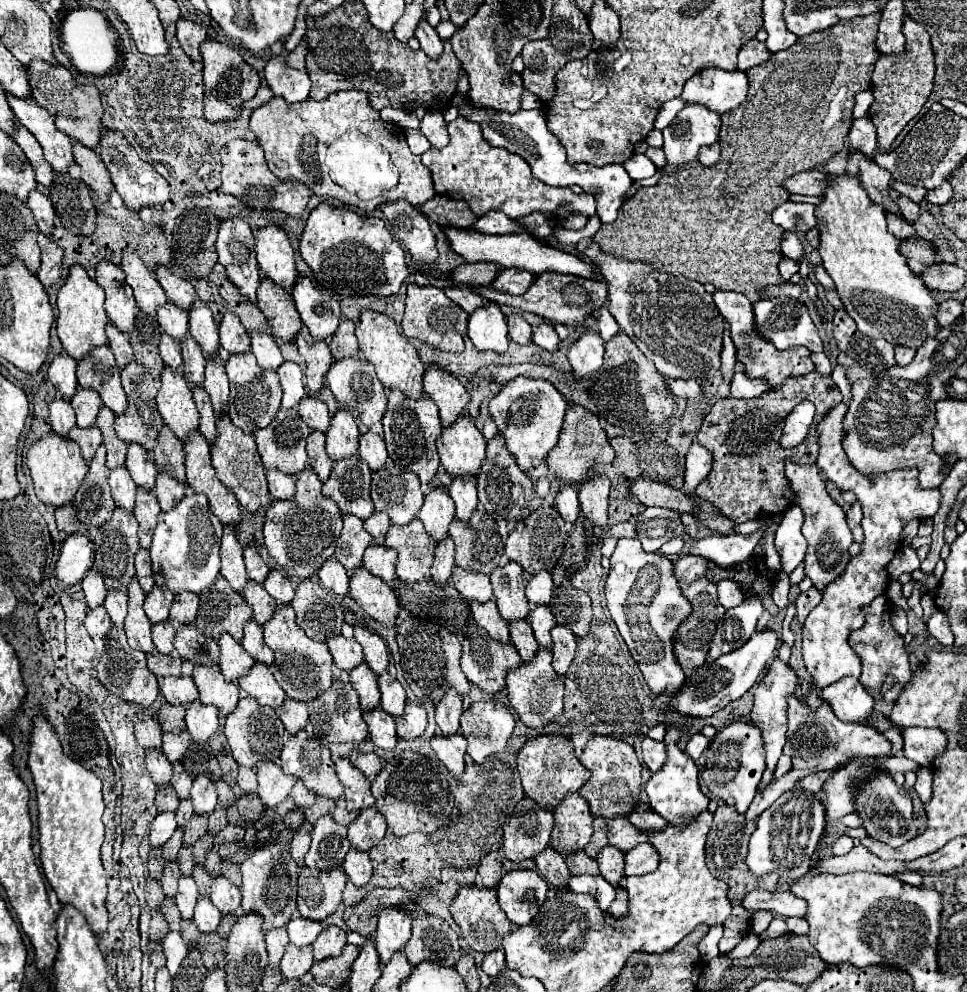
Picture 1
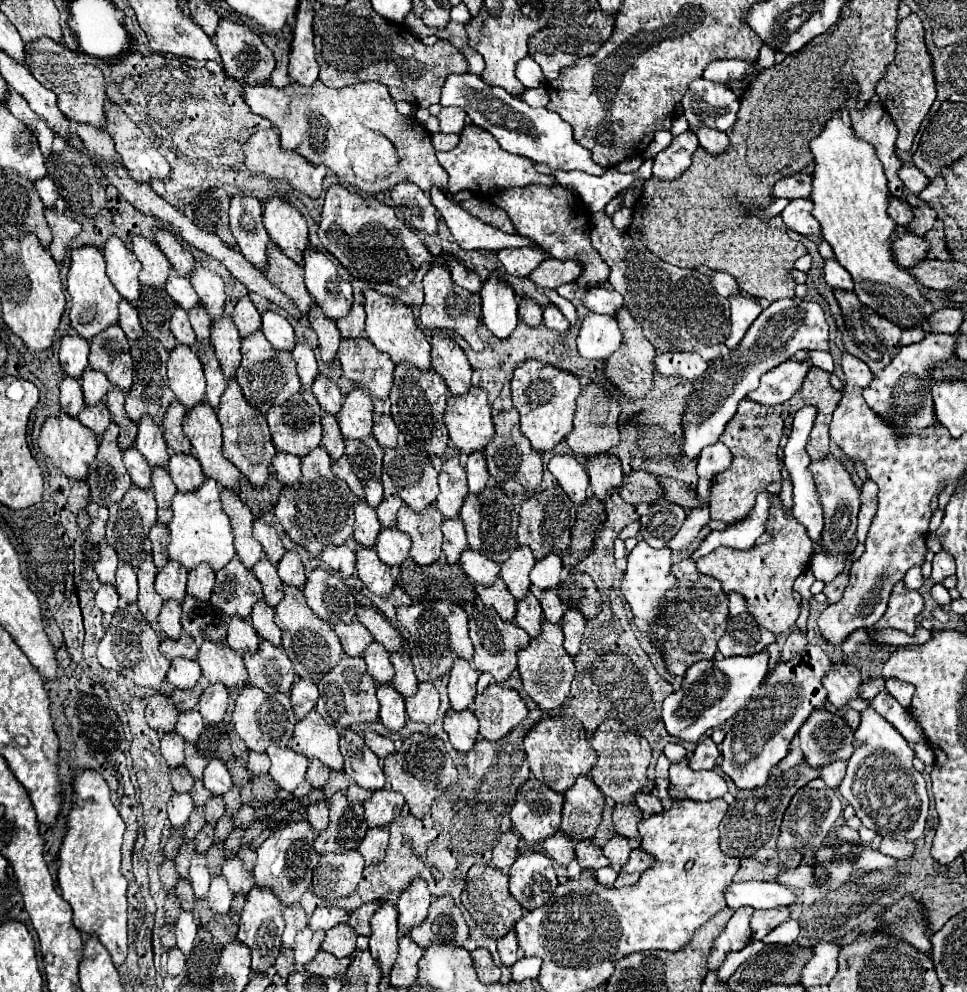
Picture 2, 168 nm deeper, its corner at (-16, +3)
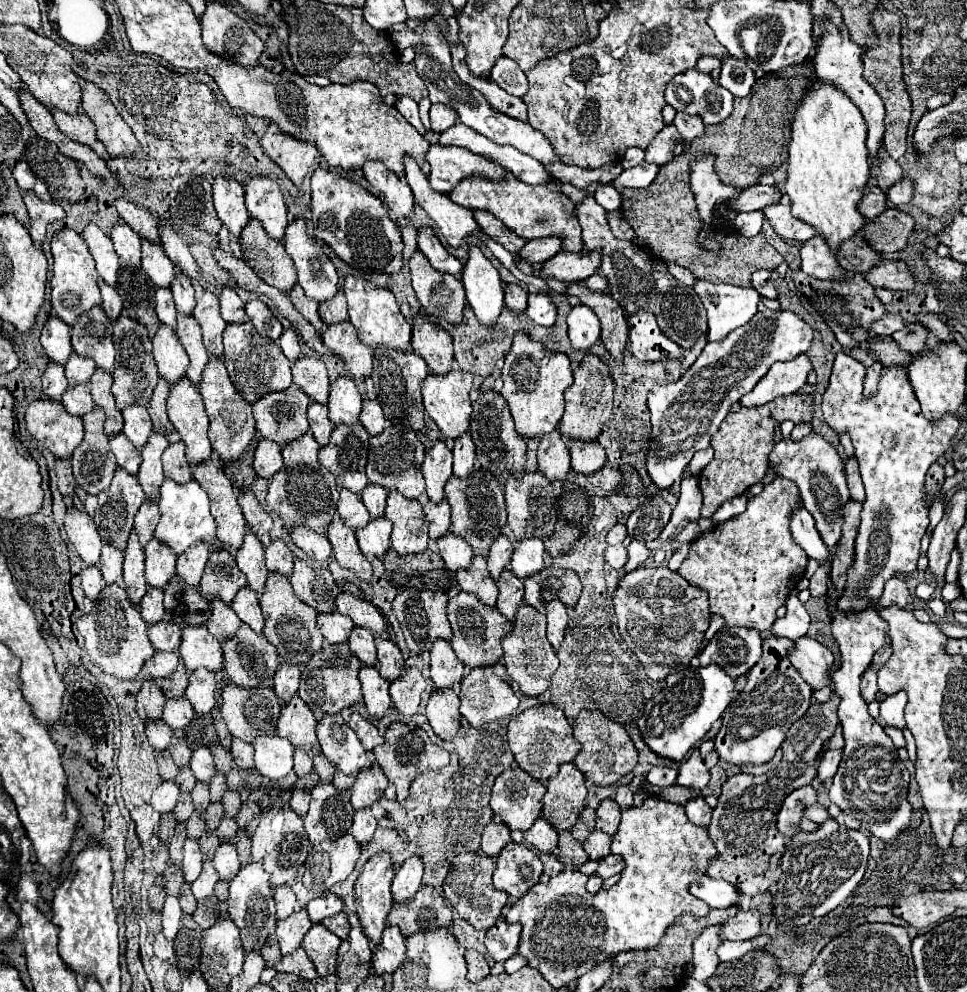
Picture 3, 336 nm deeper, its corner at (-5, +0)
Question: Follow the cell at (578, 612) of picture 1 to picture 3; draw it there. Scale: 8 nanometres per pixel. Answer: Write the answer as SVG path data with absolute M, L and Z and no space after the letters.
M555 565L543 567L537 575L537 583L541 585L541 597L545 603L559 599L567 607L573 607L581 595L581 583L573 569L563 569Z

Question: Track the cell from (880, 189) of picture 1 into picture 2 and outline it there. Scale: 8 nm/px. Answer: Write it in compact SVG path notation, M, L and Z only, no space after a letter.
M850 86L848 90L848 108L850 108L850 118L852 118L852 128L860 140L870 142L876 148L876 156L884 164L884 174L888 178L888 188L892 196L898 196L904 200L904 184L898 178L898 170L902 168L900 158L896 156L896 136L898 130L888 116L888 112L878 104L878 102L868 102L864 110L856 110L854 98L858 96L856 86Z

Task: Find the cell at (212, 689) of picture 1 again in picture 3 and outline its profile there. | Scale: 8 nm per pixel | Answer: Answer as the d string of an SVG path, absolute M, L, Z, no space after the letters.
M203 625L183 629L179 653L181 653L181 659L185 661L187 671L195 671L197 667L217 671L223 667L221 643L217 637L209 635L207 627Z

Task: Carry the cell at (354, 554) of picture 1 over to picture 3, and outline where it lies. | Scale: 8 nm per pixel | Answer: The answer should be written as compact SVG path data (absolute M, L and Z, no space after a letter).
M339 489L339 503L337 503L337 511L341 515L341 519L345 521L345 525L349 525L351 529L359 529L359 527L365 527L371 517L365 509L365 505L361 503L359 495L355 495L353 491L349 489Z

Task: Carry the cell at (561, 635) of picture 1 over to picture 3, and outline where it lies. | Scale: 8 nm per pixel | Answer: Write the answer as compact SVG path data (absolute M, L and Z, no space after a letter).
M549 601L545 609L547 609L547 639L553 645L553 649L559 649L567 627L567 607L561 601Z

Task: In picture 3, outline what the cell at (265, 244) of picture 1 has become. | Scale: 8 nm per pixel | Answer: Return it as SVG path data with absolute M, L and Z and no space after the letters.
M253 177L245 185L247 211L261 219L263 229L271 239L283 239L287 227L287 207L281 189L267 177Z

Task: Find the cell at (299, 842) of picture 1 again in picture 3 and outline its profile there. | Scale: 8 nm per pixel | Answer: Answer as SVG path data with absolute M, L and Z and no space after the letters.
M295 789L293 795L291 795L289 805L293 807L293 811L295 811L297 815L303 817L303 815L307 813L307 809L309 809L309 799L311 799L309 789Z

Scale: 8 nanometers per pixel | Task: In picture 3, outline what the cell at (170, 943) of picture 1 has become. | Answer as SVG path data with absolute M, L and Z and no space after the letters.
M173 895L165 897L165 905L163 905L163 935L167 939L175 939L177 931L179 931L179 921L181 921L181 907L179 907L179 899Z

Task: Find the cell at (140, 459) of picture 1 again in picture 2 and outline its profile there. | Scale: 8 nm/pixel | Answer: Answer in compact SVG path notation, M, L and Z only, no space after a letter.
M144 416L138 424L138 436L136 436L136 448L140 450L140 454L148 460L150 468L162 466L168 468L168 446L162 438L160 428L148 418Z

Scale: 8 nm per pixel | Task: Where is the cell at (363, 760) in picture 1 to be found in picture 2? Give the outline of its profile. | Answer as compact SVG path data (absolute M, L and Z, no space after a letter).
M370 730L364 732L364 740L366 740L366 746L380 758L384 760L384 756L390 756L394 752L394 742L386 736L380 736L380 734L374 734Z

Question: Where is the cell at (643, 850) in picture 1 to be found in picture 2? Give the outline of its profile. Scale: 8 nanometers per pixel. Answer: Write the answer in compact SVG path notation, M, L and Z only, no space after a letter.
M634 848L630 852L630 862L622 868L622 872L640 872L642 874L652 864L656 864L656 860L652 860L652 856L648 856L648 852L644 852L642 848Z

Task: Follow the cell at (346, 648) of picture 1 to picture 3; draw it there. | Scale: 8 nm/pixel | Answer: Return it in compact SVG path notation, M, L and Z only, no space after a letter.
M339 611L317 613L317 627L329 643L345 643L353 629L353 621Z

